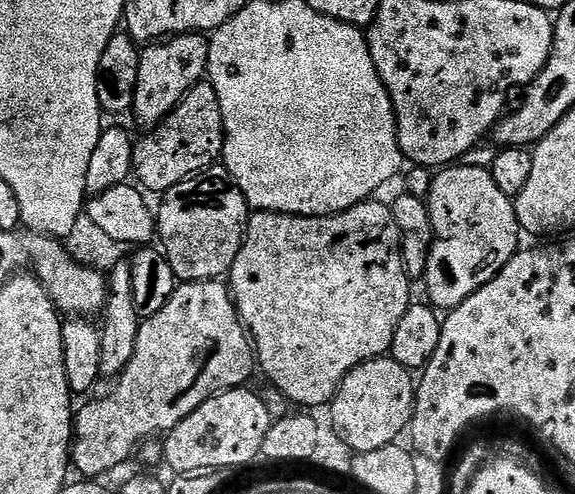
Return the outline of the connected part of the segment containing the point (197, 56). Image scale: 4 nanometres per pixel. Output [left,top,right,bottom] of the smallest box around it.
[132,33,210,128]

